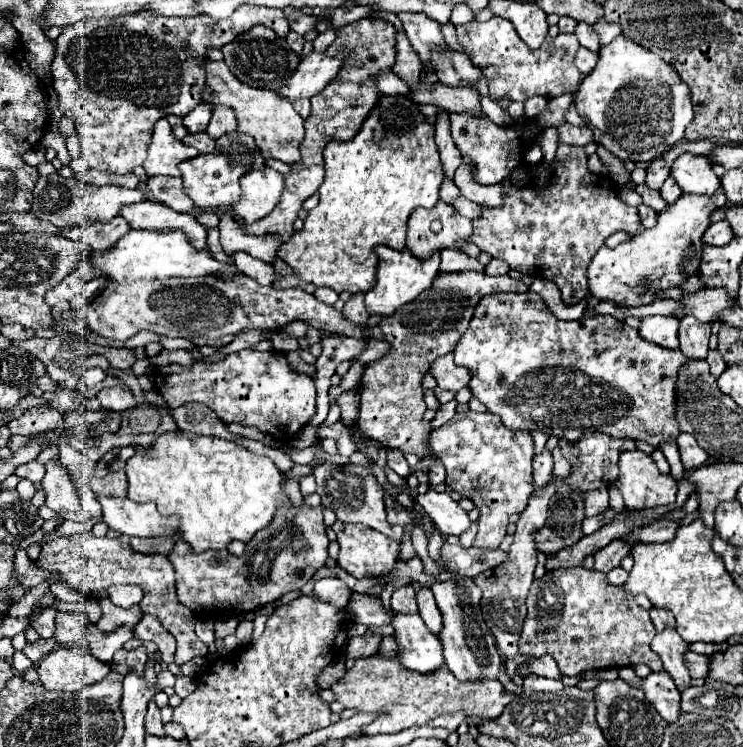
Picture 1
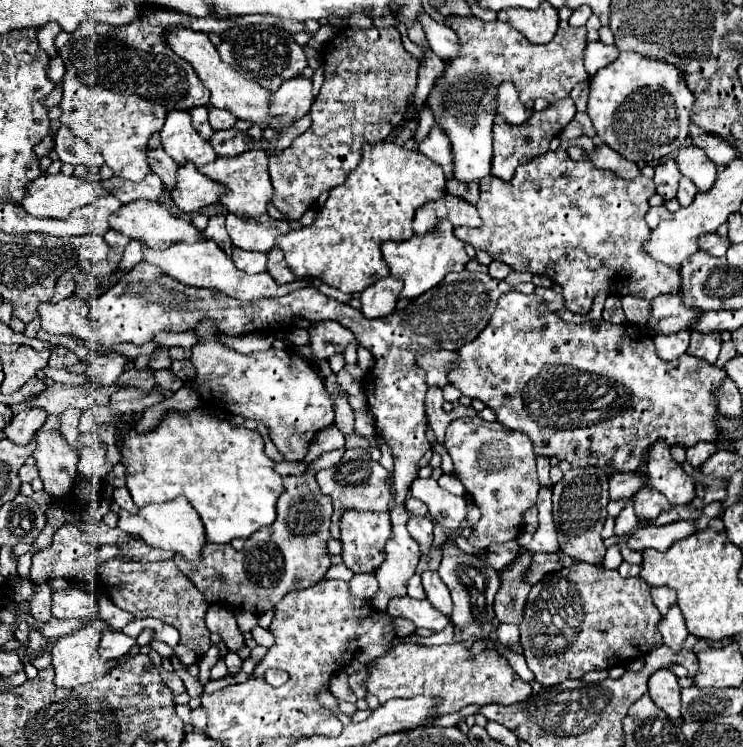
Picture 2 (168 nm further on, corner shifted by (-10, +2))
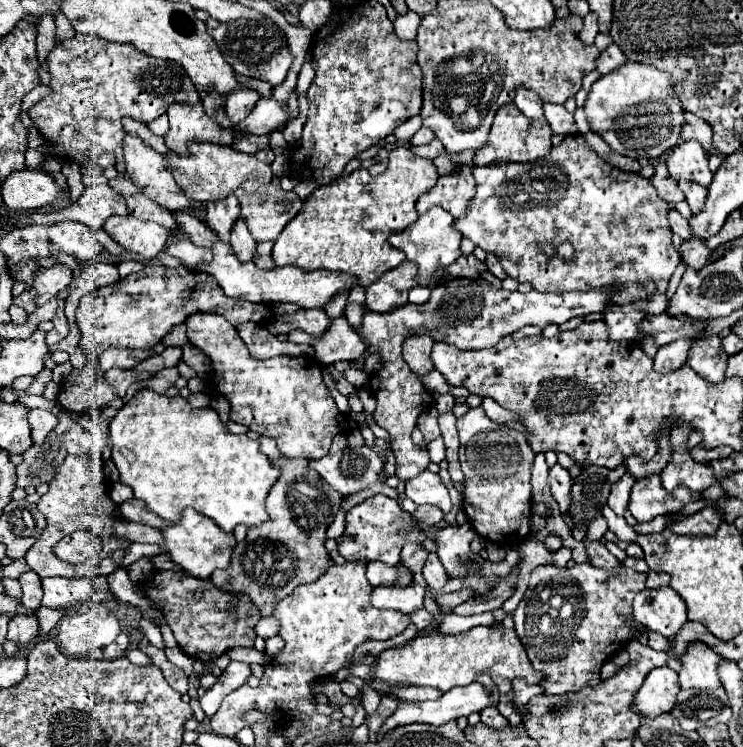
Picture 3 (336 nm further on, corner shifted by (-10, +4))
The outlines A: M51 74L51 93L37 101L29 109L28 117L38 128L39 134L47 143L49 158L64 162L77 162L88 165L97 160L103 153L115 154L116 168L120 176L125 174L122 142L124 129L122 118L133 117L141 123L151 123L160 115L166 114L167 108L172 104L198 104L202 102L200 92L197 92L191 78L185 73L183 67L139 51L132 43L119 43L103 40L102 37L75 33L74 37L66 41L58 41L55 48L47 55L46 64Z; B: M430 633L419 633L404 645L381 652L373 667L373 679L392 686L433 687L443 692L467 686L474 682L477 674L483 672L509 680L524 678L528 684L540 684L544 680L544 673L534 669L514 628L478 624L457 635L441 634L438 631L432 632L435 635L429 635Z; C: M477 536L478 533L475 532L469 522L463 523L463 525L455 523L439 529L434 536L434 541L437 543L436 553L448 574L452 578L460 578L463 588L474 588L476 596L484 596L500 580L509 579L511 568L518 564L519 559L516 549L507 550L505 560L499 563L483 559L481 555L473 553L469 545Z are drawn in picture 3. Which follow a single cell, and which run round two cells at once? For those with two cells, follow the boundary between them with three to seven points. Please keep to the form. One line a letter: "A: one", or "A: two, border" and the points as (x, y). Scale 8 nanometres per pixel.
A: one
B: one
C: one

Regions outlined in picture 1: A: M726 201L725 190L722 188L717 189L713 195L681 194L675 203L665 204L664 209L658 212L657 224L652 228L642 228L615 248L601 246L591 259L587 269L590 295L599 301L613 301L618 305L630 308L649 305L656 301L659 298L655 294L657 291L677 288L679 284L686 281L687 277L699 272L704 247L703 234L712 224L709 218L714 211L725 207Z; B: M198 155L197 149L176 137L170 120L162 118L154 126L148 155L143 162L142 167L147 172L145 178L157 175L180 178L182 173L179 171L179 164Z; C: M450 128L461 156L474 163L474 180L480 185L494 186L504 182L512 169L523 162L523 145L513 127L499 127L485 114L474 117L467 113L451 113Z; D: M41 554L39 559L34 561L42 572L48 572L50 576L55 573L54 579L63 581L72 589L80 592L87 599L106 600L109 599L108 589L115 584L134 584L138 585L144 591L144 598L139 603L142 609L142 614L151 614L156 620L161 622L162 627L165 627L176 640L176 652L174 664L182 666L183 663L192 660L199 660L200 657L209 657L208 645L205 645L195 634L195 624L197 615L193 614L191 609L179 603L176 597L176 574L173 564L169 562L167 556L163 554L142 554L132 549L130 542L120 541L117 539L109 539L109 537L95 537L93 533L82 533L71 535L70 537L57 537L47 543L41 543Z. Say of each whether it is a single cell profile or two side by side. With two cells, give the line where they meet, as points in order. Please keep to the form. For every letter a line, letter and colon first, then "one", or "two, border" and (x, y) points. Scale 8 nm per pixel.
A: one
B: one
C: one
D: one

